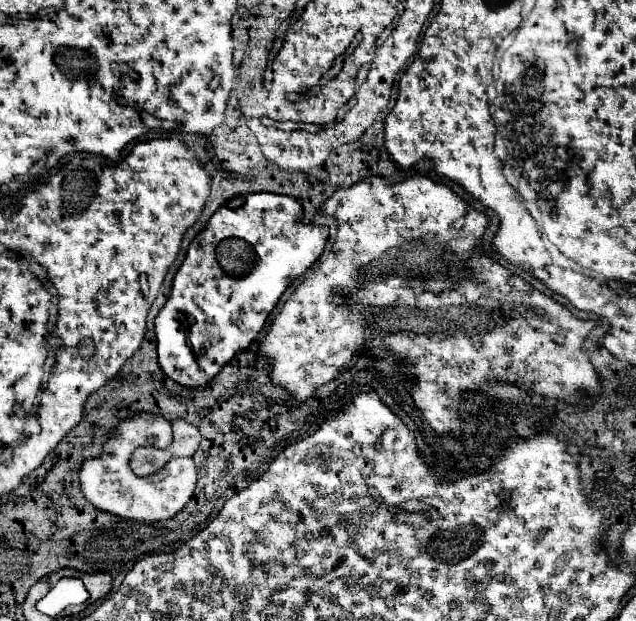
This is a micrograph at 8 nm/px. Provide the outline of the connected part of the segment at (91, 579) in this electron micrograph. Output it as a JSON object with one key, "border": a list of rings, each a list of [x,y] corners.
{"border":[[[109,573],[81,575],[81,579],[83,579],[83,583],[85,583],[85,587],[87,587],[89,595],[91,595],[91,597],[89,597],[91,601],[97,601],[97,599],[105,597],[105,595],[109,593],[109,589],[111,589],[111,583],[113,583],[113,579],[111,579]]]}

